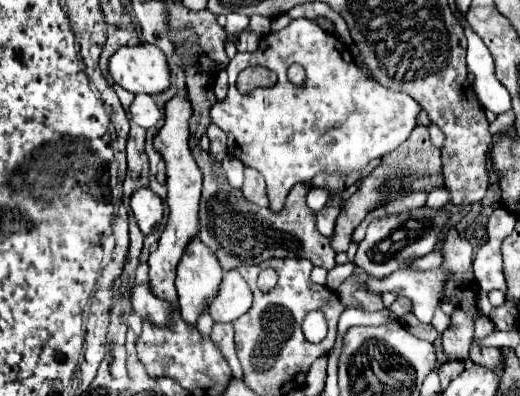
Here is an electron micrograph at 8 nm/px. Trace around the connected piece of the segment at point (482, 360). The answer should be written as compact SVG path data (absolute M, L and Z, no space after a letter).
M472 344L470 348L470 360L474 364L482 364L490 370L496 370L498 372L498 378L502 378L502 372L504 372L504 366L502 366L502 354L498 348L480 348L476 344Z

